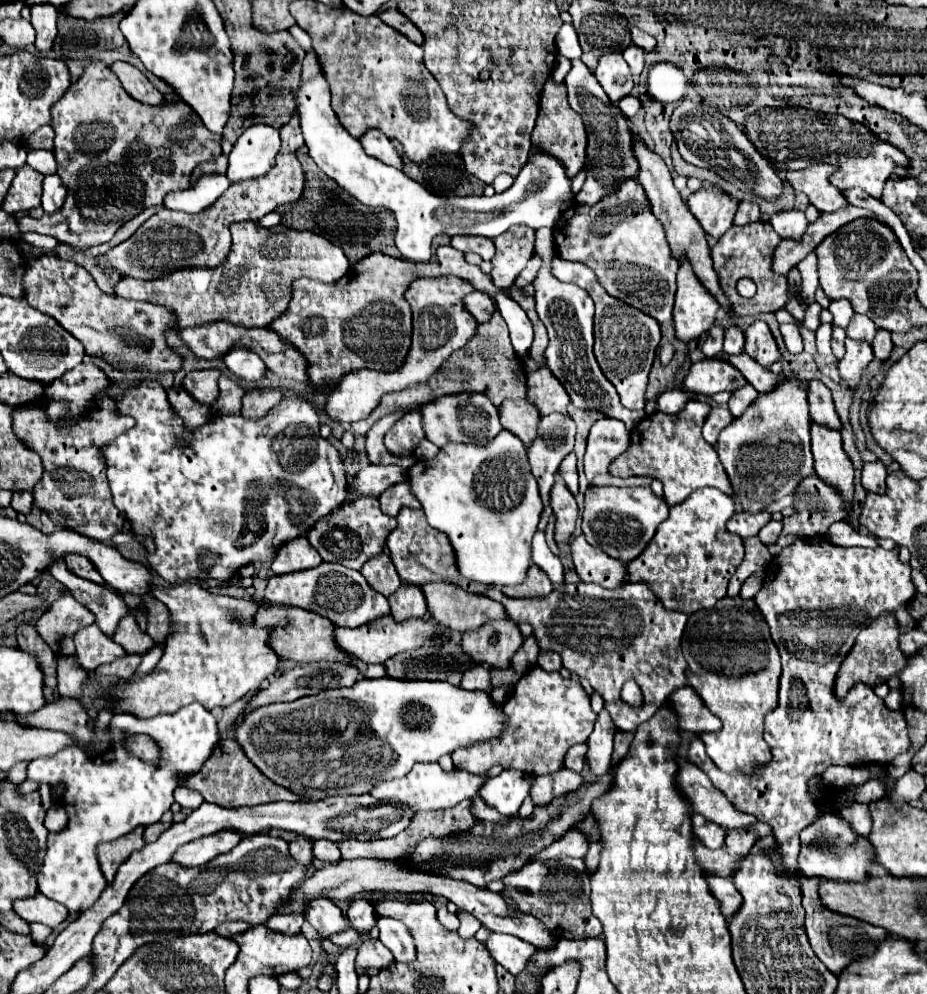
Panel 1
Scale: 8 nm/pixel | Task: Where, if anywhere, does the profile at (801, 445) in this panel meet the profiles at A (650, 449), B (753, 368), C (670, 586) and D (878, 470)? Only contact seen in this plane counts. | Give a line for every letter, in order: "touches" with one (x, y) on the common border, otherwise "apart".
A: touches (725, 470)
B: touches (773, 386)
C: touches (735, 502)
D: apart

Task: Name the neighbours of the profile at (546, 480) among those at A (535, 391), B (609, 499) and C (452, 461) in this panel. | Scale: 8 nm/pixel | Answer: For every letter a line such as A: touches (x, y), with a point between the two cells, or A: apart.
A: touches (553, 412)
B: apart
C: touches (535, 479)

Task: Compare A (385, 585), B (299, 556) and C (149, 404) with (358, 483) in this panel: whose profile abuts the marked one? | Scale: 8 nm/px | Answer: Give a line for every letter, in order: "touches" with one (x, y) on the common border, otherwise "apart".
A: apart
B: apart
C: touches (347, 489)

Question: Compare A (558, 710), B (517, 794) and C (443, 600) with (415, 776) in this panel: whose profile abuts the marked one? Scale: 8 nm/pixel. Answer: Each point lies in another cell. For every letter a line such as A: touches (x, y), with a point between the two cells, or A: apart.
A: touches (479, 773)
B: touches (488, 779)
C: apart

